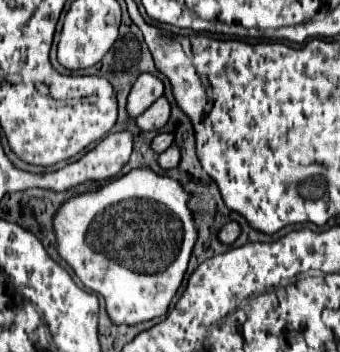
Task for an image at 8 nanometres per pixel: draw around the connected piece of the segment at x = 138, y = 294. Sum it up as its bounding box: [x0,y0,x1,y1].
[53,169,195,325]

